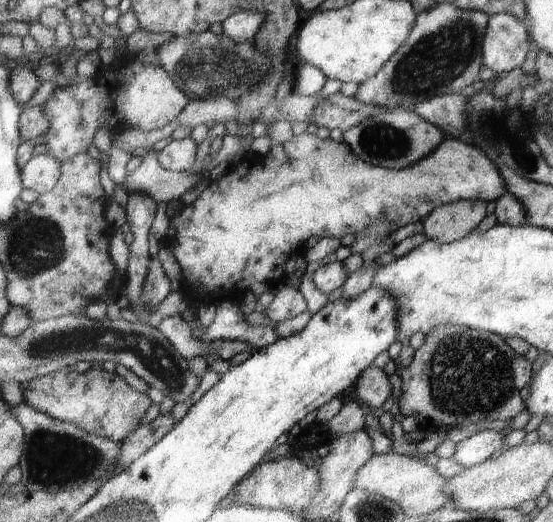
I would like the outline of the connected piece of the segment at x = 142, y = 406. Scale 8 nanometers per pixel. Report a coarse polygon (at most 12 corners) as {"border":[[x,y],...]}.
{"border":[[73,368],[22,384],[23,401],[123,442],[152,407],[118,373]]}

